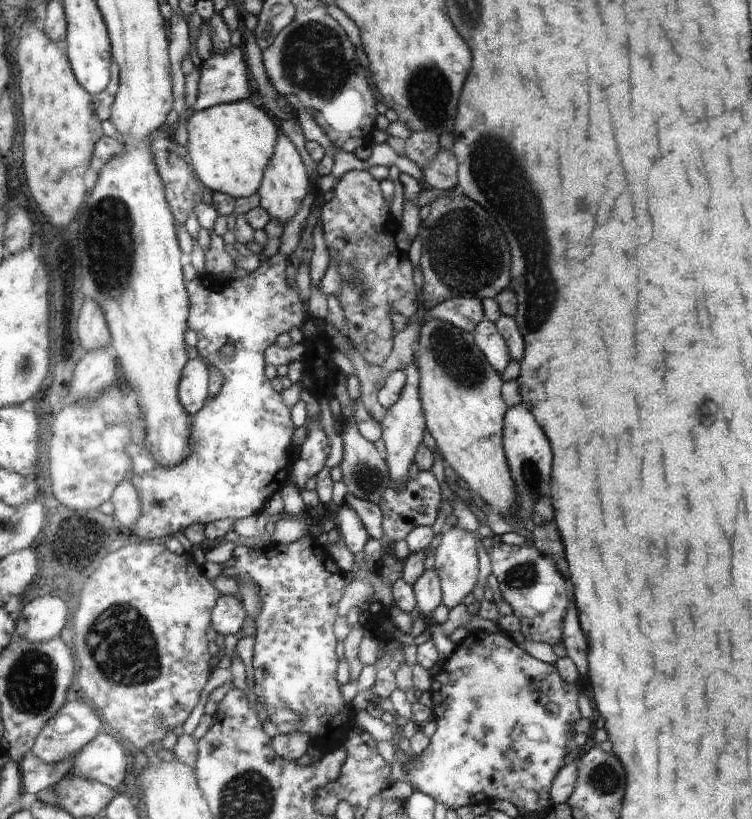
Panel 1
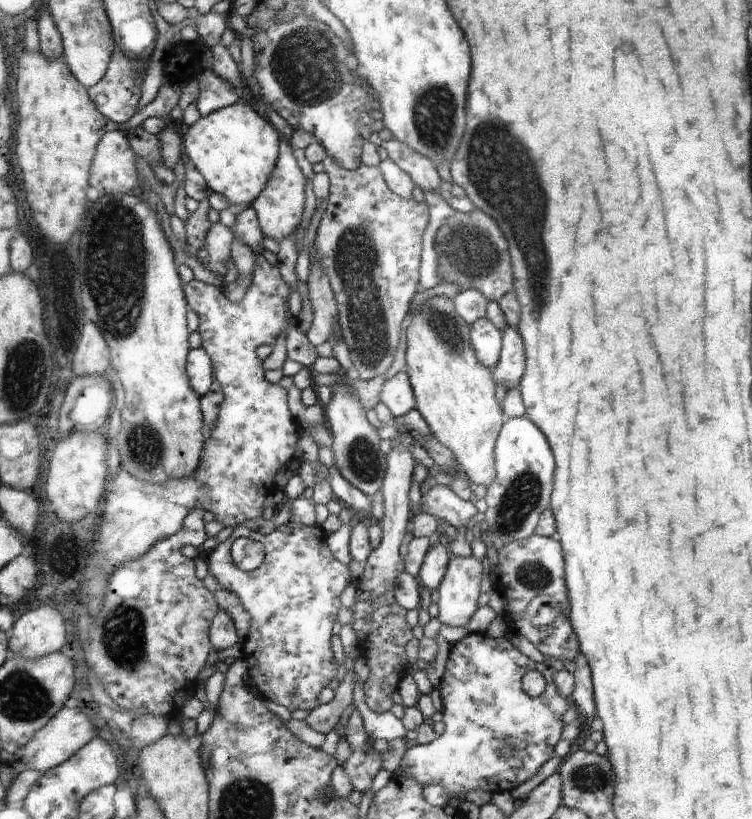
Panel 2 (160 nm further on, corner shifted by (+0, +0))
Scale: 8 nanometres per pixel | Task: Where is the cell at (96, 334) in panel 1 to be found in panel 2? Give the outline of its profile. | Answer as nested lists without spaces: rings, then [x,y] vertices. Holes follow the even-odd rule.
[[[86,322],[82,328],[80,342],[76,346],[74,356],[74,374],[80,376],[104,376],[108,370],[108,346],[100,334],[100,330]]]

